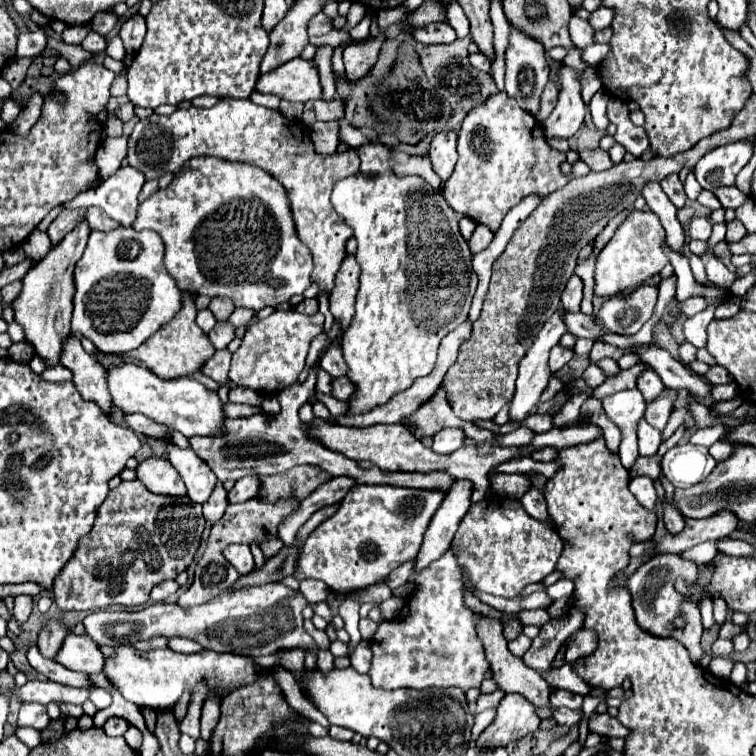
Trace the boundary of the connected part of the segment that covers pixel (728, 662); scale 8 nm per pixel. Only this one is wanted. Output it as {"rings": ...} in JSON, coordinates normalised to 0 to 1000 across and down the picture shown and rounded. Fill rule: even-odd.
{"rings":[[[942,870],[937,886],[950,897],[963,897],[971,878],[974,878],[974,873],[968,873],[968,870]]]}

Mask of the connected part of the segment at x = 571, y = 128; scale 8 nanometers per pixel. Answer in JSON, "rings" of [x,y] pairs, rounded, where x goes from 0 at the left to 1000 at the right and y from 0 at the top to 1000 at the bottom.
{"rings":[[[743,87],[738,95],[741,108],[741,130],[733,148],[717,161],[722,185],[754,185],[770,165],[775,139],[767,130],[767,108],[765,95],[759,90]]]}

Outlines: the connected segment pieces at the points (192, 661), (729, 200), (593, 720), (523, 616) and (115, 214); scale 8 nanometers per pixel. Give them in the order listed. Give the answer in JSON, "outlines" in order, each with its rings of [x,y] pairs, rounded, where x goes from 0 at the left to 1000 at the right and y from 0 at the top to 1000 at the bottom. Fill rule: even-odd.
{"outlines":[[[[169,852],[156,854],[148,868],[138,868],[135,889],[169,929],[177,929],[183,934],[198,934],[198,937],[233,934],[241,915],[243,913],[254,915],[257,905],[262,905],[262,902],[272,902],[275,915],[283,913],[294,923],[296,921],[294,910],[299,905],[310,902],[315,907],[325,907],[341,897],[349,897],[344,892],[344,884],[339,884],[333,878],[333,870],[325,870],[325,868],[291,865],[291,862],[280,862],[280,860],[270,860],[262,865],[238,865],[225,857],[188,862]]],[[[952,246],[952,249],[944,249],[942,254],[958,275],[976,275],[987,265],[987,259],[974,246]]],[[[786,942],[778,952],[778,966],[791,974],[804,974],[804,976],[825,976],[831,974],[831,966],[817,955],[817,950],[810,950],[807,944],[791,944]]],[[[693,807],[693,810],[685,810],[683,817],[690,820],[690,825],[722,825],[728,820],[728,812],[722,807]]],[[[175,220],[156,222],[135,246],[124,249],[122,254],[111,254],[101,259],[90,275],[135,275],[146,288],[156,291],[161,299],[175,299],[180,275],[183,275],[183,254],[188,251],[193,235]]]]}

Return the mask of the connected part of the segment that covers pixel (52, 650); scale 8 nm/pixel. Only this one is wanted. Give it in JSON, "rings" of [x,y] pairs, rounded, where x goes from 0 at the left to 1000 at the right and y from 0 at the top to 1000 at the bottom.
{"rings":[[[63,820],[50,839],[50,857],[53,857],[56,868],[71,870],[77,857],[82,854],[82,847],[87,844],[87,839],[90,839],[90,831],[85,823]]]}

